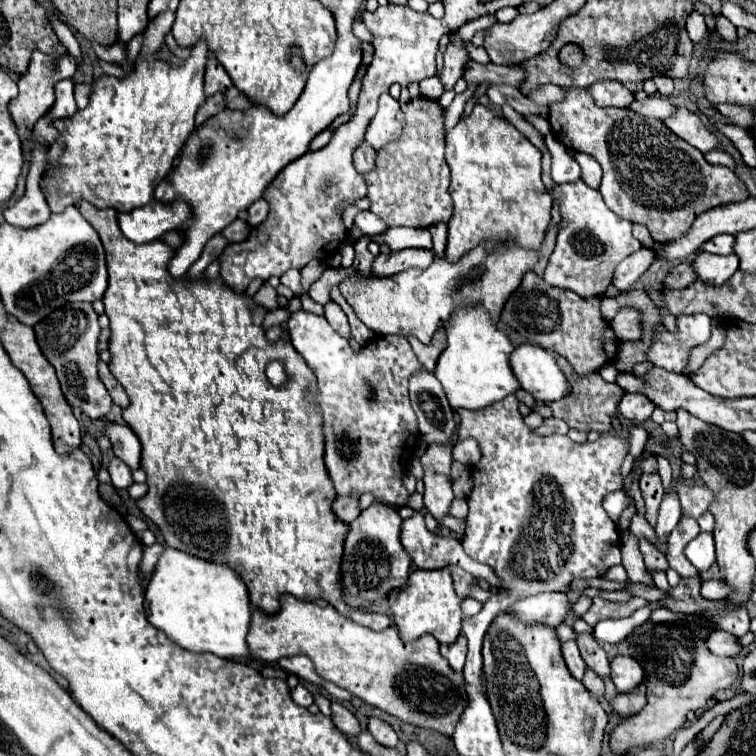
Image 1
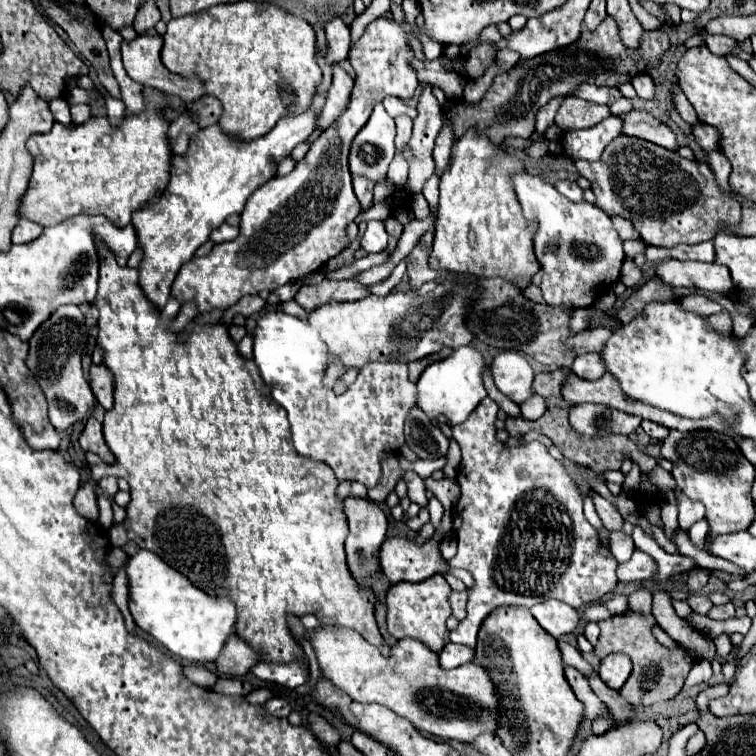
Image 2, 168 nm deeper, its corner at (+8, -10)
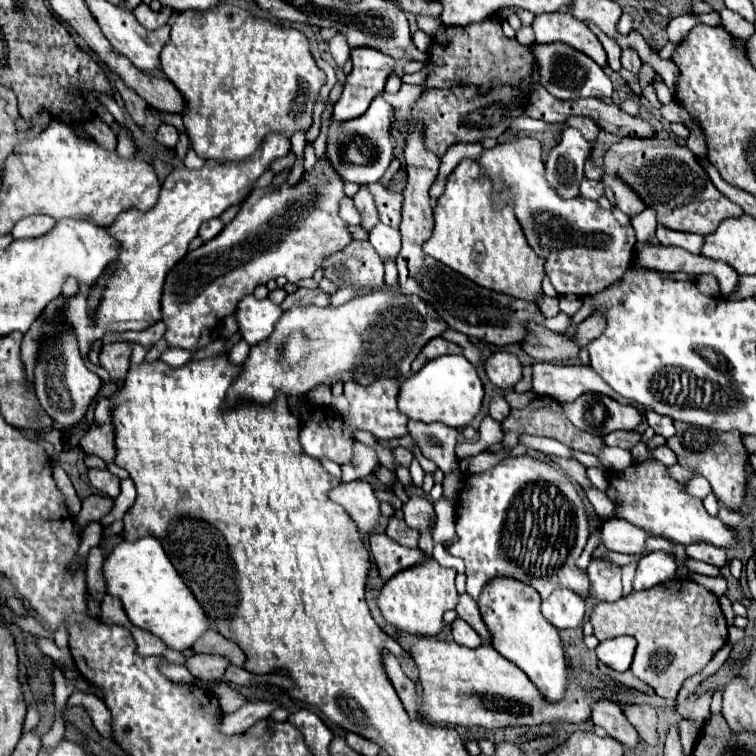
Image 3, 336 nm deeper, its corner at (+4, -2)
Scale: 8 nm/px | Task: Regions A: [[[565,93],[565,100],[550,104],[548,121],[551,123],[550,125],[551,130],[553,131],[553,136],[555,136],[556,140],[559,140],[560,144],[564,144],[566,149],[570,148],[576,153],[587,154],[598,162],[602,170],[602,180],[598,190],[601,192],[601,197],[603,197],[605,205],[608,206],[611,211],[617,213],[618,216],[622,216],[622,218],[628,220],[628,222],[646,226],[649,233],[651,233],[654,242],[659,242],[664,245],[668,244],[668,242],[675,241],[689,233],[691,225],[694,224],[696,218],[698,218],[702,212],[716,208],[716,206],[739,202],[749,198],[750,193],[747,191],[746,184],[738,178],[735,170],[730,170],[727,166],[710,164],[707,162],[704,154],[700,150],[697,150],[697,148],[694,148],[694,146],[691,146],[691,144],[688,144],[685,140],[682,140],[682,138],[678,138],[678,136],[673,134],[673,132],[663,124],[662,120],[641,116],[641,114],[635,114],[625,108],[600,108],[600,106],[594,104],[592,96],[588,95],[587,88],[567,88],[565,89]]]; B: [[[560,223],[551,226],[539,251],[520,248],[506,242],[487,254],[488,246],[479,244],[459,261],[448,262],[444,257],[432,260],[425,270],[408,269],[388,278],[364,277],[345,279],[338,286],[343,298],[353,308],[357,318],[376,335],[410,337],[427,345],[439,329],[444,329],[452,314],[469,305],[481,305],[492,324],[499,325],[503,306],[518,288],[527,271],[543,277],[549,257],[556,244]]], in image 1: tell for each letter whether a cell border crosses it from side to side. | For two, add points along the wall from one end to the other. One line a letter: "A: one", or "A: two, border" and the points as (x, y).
A: one
B: one

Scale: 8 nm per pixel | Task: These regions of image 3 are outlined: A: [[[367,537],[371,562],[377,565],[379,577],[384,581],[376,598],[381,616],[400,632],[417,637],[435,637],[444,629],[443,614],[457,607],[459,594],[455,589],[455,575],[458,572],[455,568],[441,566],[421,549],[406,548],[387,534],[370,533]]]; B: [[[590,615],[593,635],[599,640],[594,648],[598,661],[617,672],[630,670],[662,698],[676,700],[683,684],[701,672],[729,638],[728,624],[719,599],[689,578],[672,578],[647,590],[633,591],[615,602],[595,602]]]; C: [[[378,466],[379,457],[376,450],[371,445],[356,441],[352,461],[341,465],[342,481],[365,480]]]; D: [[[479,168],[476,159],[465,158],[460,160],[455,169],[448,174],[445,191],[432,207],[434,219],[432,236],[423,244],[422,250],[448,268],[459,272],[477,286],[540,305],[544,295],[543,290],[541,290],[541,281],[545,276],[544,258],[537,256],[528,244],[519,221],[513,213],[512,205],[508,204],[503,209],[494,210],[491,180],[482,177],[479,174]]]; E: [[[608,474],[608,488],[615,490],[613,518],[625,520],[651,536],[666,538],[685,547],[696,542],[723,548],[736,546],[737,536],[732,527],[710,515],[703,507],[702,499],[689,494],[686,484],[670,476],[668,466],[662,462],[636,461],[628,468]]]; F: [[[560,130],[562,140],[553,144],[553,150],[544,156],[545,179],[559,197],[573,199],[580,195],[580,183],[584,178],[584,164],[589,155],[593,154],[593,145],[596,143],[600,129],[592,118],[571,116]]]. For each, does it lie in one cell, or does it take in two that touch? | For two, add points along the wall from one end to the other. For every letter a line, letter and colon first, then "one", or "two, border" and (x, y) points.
A: two, border (427, 558), (408, 568), (401, 569), (384, 581)
B: two, border (600, 643), (612, 636), (630, 635), (635, 641), (630, 669)
C: one
D: one
E: one
F: two, border (565, 124), (574, 127), (592, 146)

